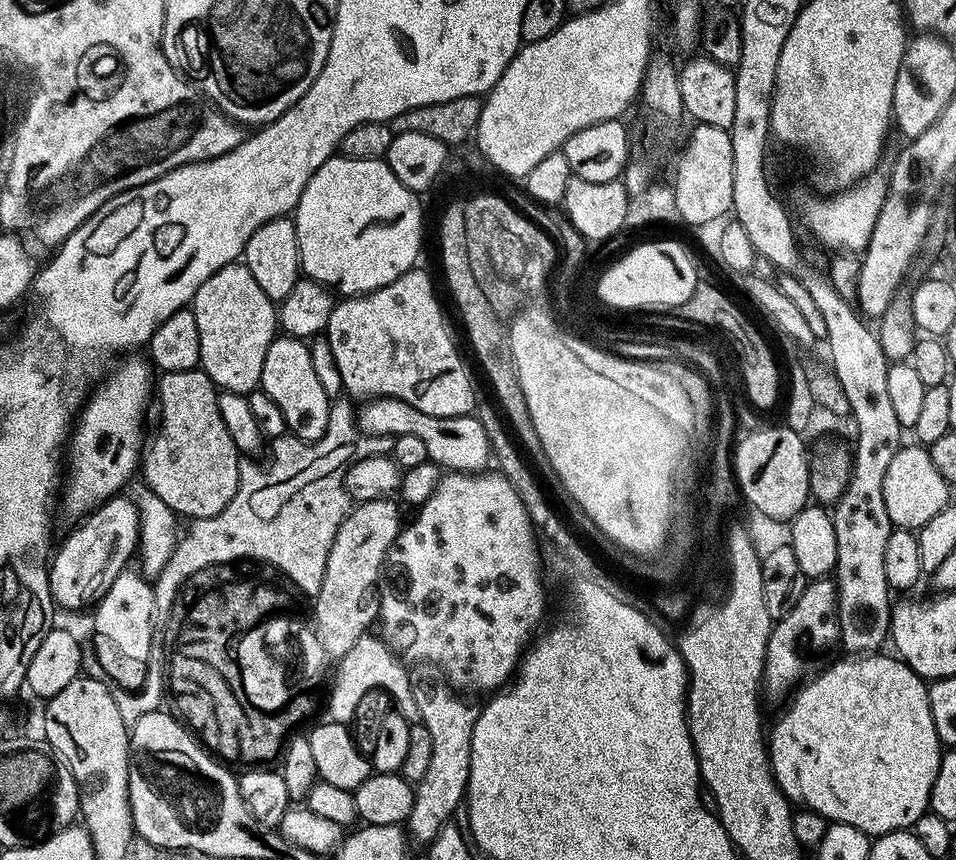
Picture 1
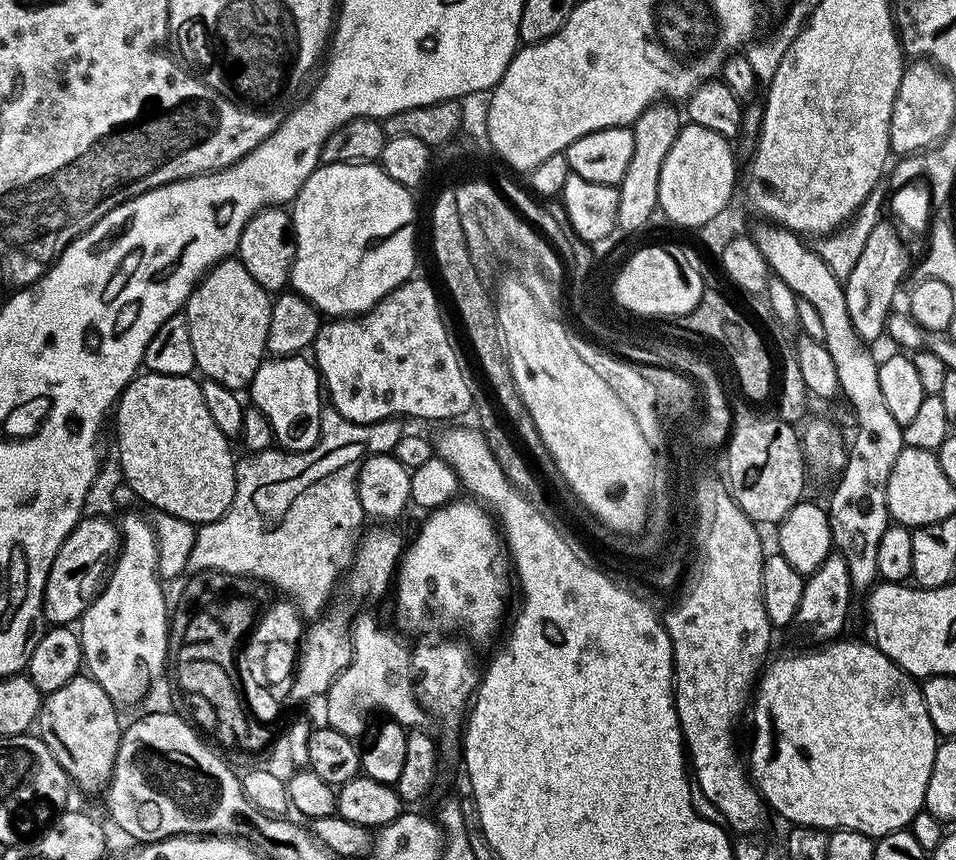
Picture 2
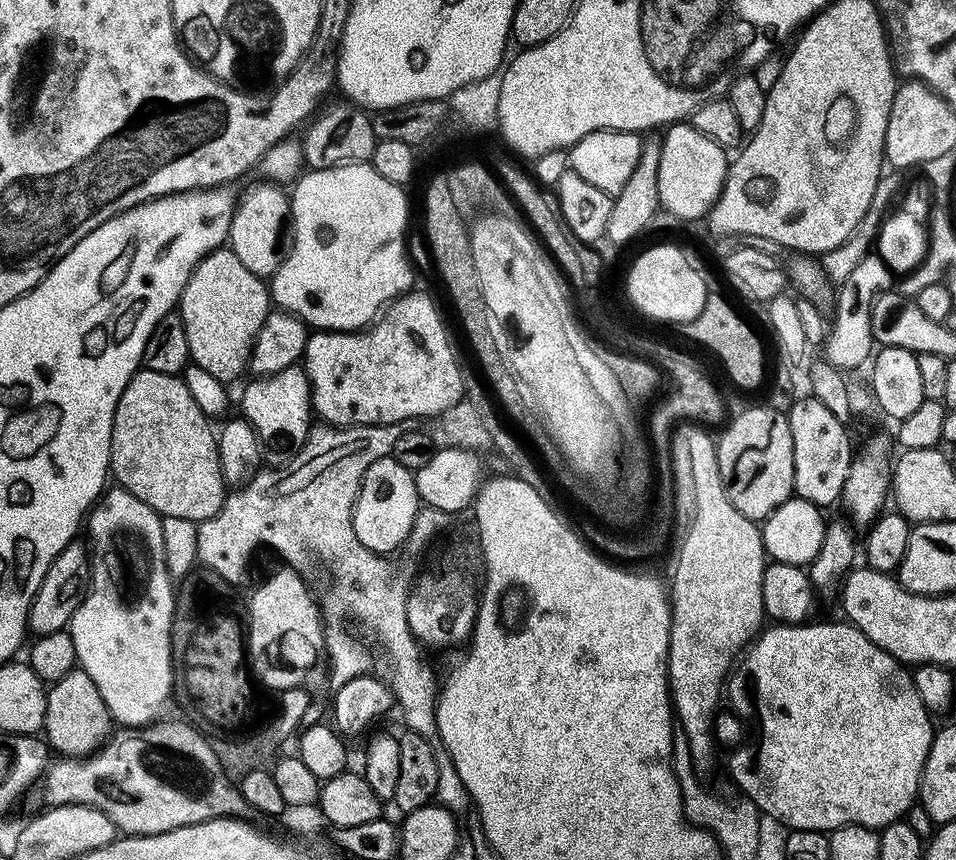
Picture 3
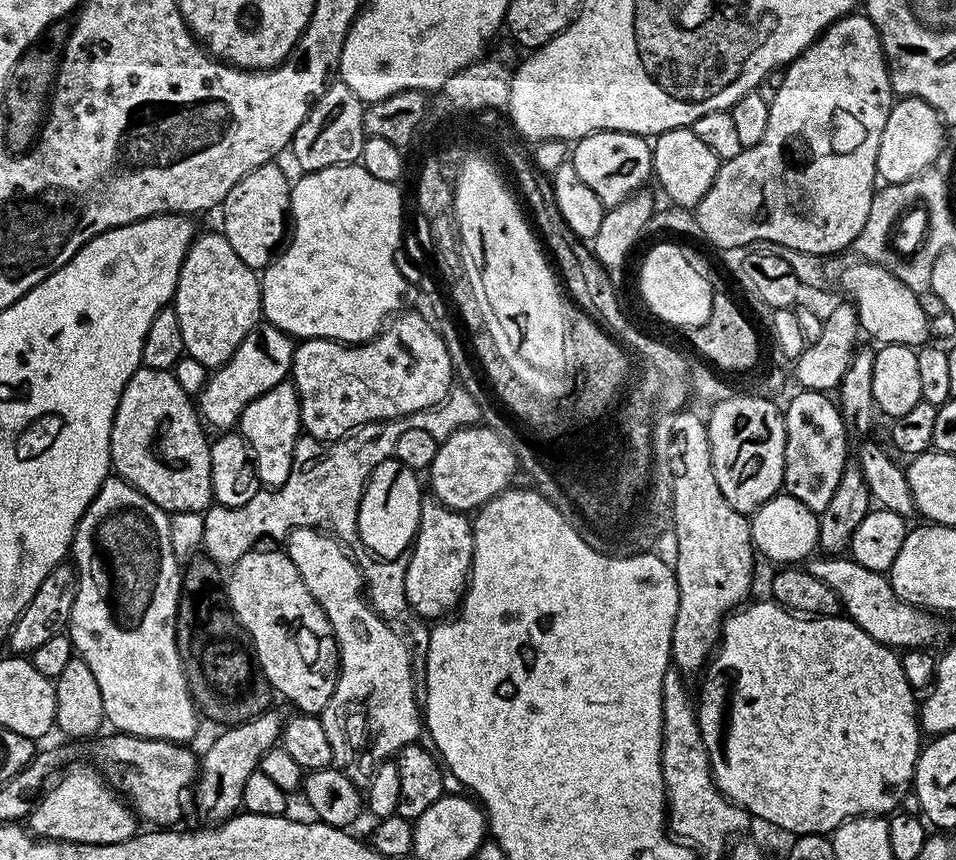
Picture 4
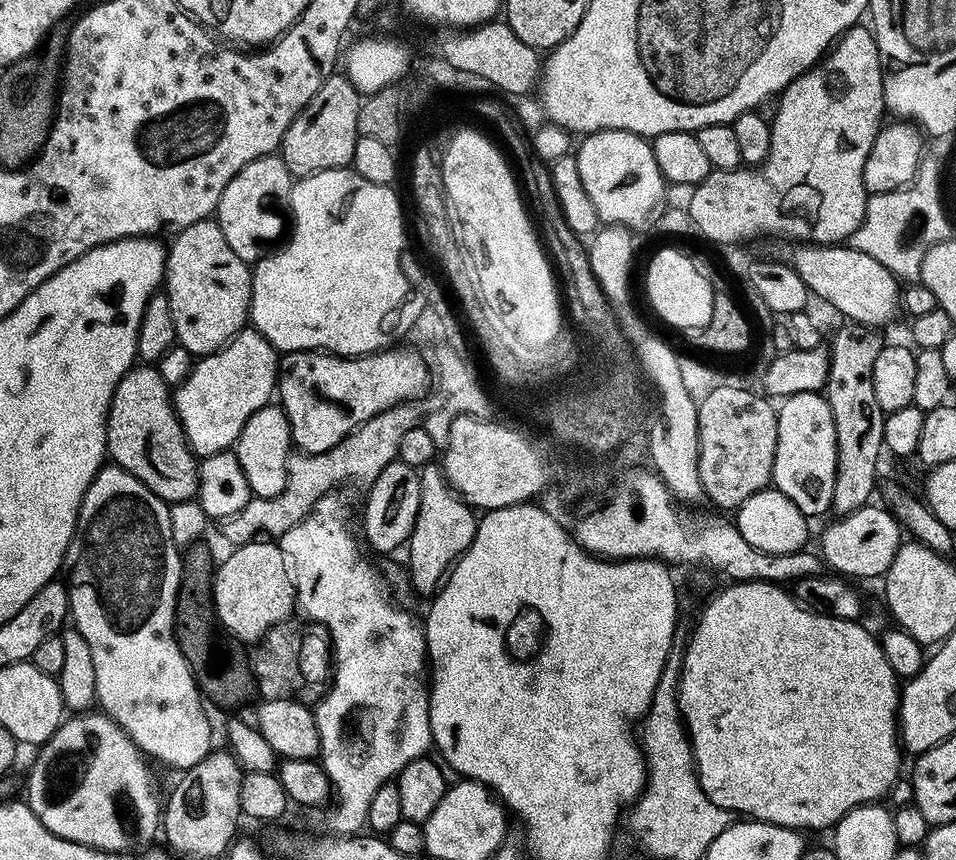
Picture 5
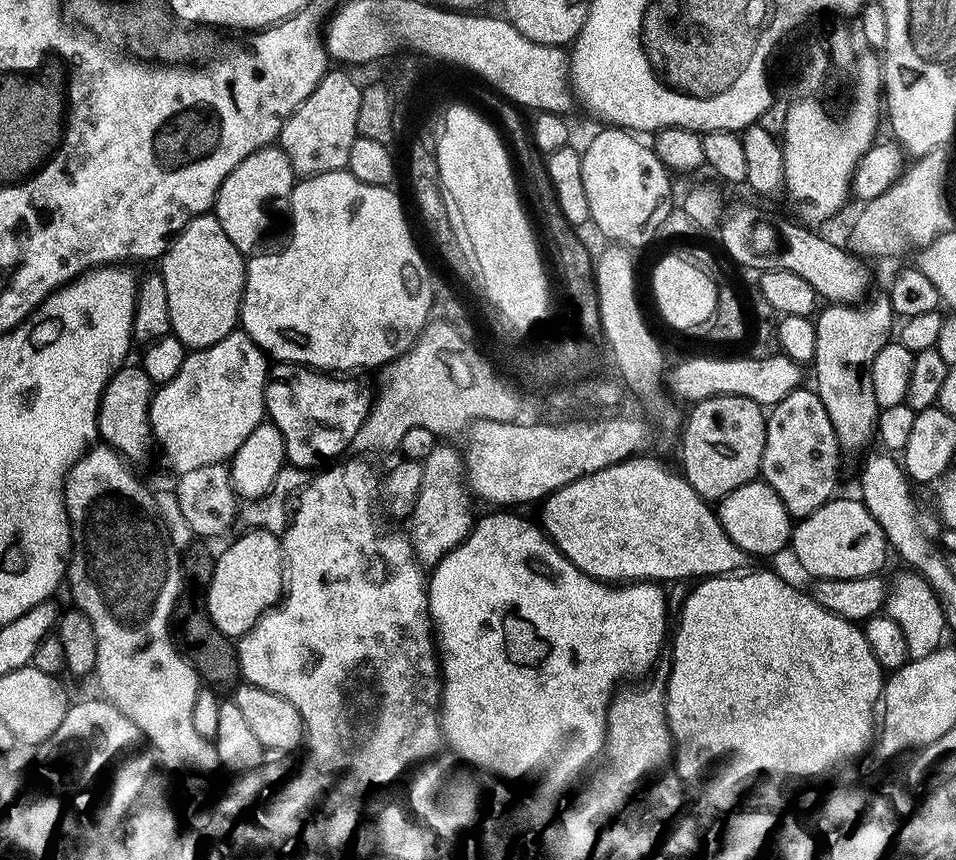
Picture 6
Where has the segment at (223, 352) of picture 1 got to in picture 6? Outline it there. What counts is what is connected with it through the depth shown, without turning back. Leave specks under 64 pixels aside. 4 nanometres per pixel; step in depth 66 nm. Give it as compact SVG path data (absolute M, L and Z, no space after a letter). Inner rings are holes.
M215 214L195 216L180 232L171 237L168 250L159 261L158 275L166 282L166 299L170 302L171 335L177 336L185 349L195 350L222 342L226 334L237 331L240 324L240 303L244 297L246 256L226 238L222 222Z

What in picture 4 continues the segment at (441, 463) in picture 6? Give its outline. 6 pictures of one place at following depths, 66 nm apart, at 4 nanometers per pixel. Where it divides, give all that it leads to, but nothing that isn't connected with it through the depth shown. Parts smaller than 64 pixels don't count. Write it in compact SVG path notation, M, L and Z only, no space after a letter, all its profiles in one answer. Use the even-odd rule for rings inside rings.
M435 498L420 505L416 539L410 545L412 557L406 560L406 602L424 622L436 622L459 609L468 591L468 577L474 554L473 521L463 512L447 508Z

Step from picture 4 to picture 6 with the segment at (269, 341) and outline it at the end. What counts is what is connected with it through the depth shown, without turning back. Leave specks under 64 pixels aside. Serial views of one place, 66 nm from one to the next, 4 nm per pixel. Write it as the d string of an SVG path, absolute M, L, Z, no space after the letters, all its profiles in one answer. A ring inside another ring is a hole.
M237 330L226 334L226 338L222 338L222 342L214 342L214 346L206 346L189 351L184 357L182 366L178 370L178 374L174 374L174 378L170 378L170 382L159 385L152 393L152 399L148 406L148 427L150 436L153 441L160 443L160 448L164 451L164 456L168 459L168 464L173 468L176 474L188 471L198 470L200 467L210 466L211 464L223 464L231 461L232 455L238 450L238 446L242 446L242 442L246 442L246 438L250 438L250 434L254 434L254 430L265 423L266 413L264 410L264 387L267 386L270 379L270 360L266 353L253 342L242 330Z

